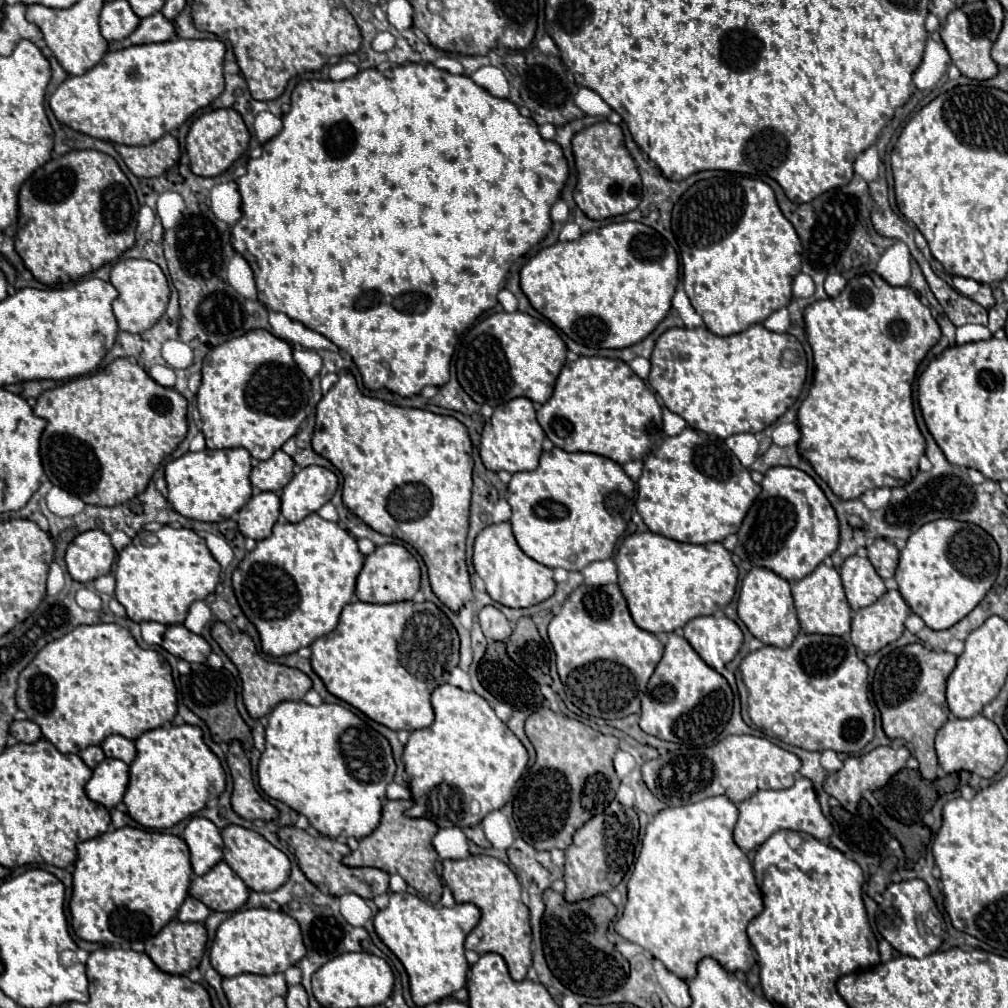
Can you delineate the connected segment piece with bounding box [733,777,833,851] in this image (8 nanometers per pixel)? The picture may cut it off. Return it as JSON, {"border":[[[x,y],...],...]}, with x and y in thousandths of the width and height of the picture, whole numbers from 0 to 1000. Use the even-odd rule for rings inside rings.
{"border":[[[791,771],[787,781],[775,783],[775,785],[751,785],[737,797],[733,797],[733,813],[727,824],[729,836],[737,844],[751,842],[765,826],[773,822],[785,822],[785,824],[797,824],[807,828],[809,832],[820,832],[824,828],[824,816],[814,807],[813,795],[807,785],[807,777],[799,771]]]}

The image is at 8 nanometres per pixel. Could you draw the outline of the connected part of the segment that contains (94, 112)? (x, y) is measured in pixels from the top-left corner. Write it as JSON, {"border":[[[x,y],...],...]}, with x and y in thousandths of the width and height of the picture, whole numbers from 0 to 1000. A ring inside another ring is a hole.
{"border":[[[172,39],[162,43],[132,45],[106,53],[98,64],[80,76],[68,74],[57,90],[49,96],[49,106],[57,120],[70,126],[72,130],[90,134],[94,138],[122,142],[122,144],[150,144],[164,132],[174,130],[191,112],[209,104],[223,86],[221,78],[221,57],[223,45],[211,39]]]}

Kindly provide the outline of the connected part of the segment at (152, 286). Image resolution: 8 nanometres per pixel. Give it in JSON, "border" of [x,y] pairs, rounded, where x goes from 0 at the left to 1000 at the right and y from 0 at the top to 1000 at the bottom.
{"border":[[[124,257],[110,267],[110,283],[118,289],[118,295],[112,299],[112,311],[120,328],[142,330],[152,324],[166,307],[168,283],[156,261],[144,257]]]}

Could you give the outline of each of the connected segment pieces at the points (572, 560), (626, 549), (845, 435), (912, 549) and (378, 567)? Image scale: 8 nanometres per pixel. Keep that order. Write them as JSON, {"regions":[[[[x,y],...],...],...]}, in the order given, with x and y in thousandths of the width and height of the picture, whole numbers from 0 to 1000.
{"regions":[[[[555,443],[537,451],[531,467],[511,469],[503,481],[503,497],[509,505],[507,523],[515,543],[533,559],[541,563],[559,563],[563,566],[576,566],[582,559],[606,555],[612,535],[622,525],[628,509],[630,479],[620,471],[618,463],[610,457],[590,449],[563,449]]],[[[640,527],[624,531],[608,557],[614,568],[612,580],[624,600],[624,608],[630,620],[644,628],[664,628],[688,612],[707,610],[729,590],[731,563],[715,539],[686,541]]],[[[862,271],[862,273],[854,273],[854,275],[846,275],[840,285],[830,293],[830,295],[822,295],[816,299],[809,299],[799,307],[799,328],[801,328],[801,338],[807,346],[807,358],[809,358],[809,374],[803,386],[801,396],[795,400],[793,408],[791,408],[791,424],[795,428],[795,436],[791,439],[793,451],[805,459],[805,463],[809,465],[809,469],[824,483],[824,487],[828,491],[832,491],[832,495],[850,495],[854,493],[858,487],[868,485],[868,483],[892,483],[898,481],[908,469],[910,469],[910,461],[912,461],[912,453],[918,449],[918,436],[908,420],[908,412],[906,412],[906,396],[904,396],[904,380],[908,376],[908,368],[910,362],[914,360],[914,356],[920,352],[920,348],[932,338],[934,334],[934,326],[930,322],[930,318],[926,316],[924,309],[912,299],[910,291],[904,285],[884,285],[880,283],[870,271]]],[[[930,515],[912,523],[892,551],[888,574],[892,588],[922,624],[934,626],[951,618],[979,590],[991,564],[991,545],[985,533],[965,519]]],[[[384,539],[374,543],[368,551],[362,553],[360,564],[354,572],[352,590],[360,598],[396,598],[396,596],[408,596],[410,590],[416,586],[416,559],[414,555],[394,539]]]]}

